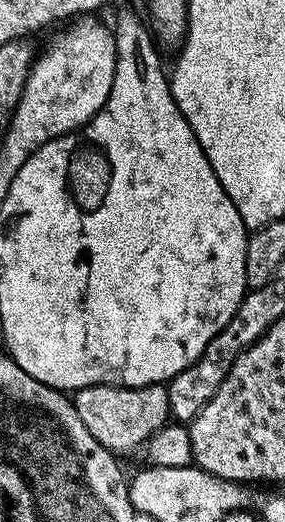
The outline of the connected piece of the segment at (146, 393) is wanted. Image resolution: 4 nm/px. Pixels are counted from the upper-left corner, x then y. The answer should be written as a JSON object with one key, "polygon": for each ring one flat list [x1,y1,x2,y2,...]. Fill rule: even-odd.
{"polygon":[[98,384,78,389,73,403,89,434,113,454,135,452,138,448,140,451,148,438,168,423,171,416,169,394,163,384,150,384,144,388,114,388,112,384]]}

